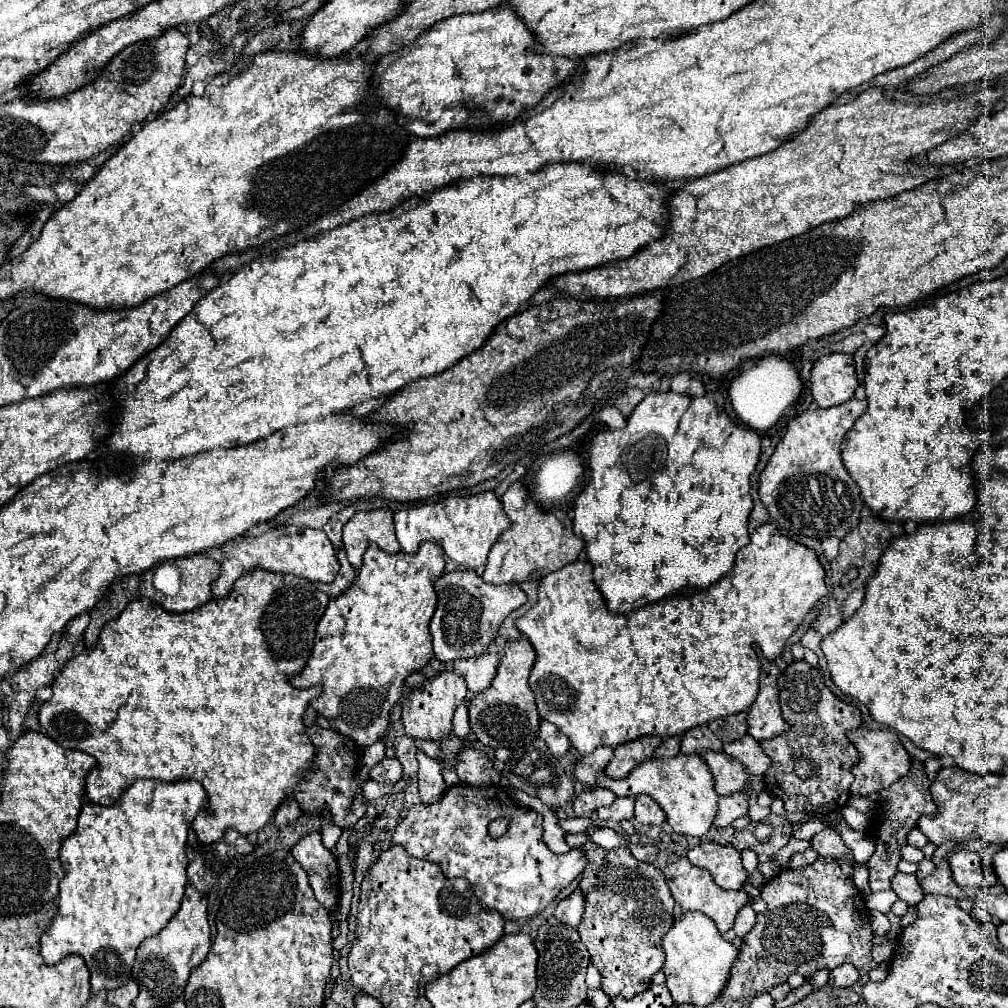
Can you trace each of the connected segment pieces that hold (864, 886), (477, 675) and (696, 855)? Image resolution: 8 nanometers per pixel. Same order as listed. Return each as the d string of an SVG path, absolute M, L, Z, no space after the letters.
M859 867L853 871L853 883L857 885L857 889L863 893L865 899L869 899L869 895L873 893L871 887L869 887L869 871L867 867Z
M495 645L489 649L487 655L481 657L471 657L471 659L459 659L453 663L453 669L465 677L467 687L471 693L481 693L485 691L495 673L497 673L497 665L499 665L499 653L495 649Z
M703 841L689 851L689 861L697 867L707 869L715 883L725 889L741 889L747 881L747 871L741 863L741 855L731 845L717 845L713 841Z

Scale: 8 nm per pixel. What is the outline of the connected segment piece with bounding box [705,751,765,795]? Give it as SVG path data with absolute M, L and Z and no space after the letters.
M709 751L705 753L705 761L715 777L715 787L719 795L729 795L737 791L753 791L759 795L761 791L765 791L765 779L749 777L749 773L745 773L745 767L727 753Z

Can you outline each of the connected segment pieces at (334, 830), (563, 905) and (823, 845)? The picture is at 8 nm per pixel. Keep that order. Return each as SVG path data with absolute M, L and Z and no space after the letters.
M325 815L321 835L323 835L323 843L327 845L327 849L331 849L331 851L335 851L335 849L337 849L337 841L339 841L341 833L343 833L343 831L341 831L337 825L333 825L333 821Z
M577 889L575 893L571 893L567 899L563 899L553 915L557 917L557 921L563 921L571 927L577 927L581 923L581 915L583 915L583 905L585 905L585 899L583 899L583 893Z
M831 825L825 827L821 833L813 835L811 839L811 847L821 855L821 857L829 857L829 859L849 859L851 867L857 867L857 861L853 859L851 851L847 849L847 845L843 843L839 831L835 831Z

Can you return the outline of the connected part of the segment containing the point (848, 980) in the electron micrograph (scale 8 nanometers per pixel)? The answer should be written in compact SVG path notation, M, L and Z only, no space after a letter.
M849 963L841 965L841 967L835 967L829 973L829 985L835 985L835 987L853 987L857 983L857 979L859 979L859 971Z

